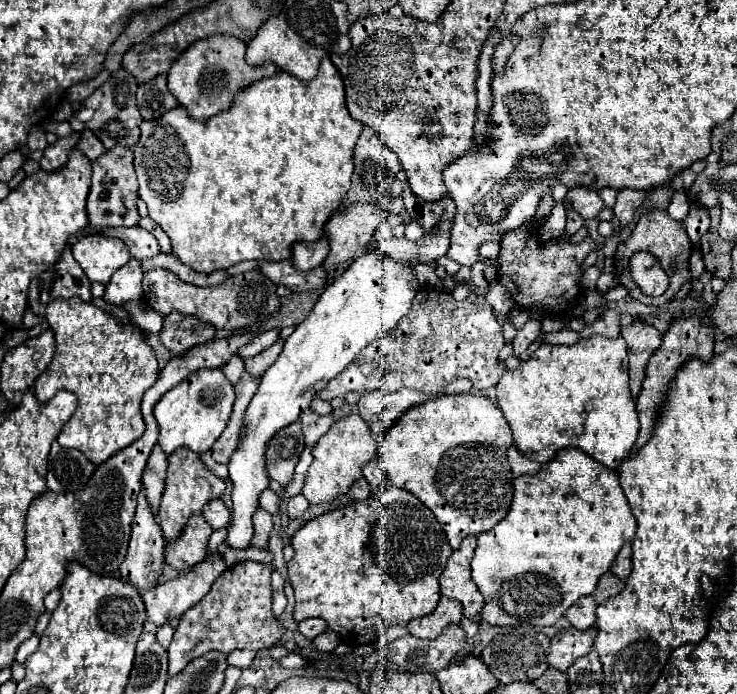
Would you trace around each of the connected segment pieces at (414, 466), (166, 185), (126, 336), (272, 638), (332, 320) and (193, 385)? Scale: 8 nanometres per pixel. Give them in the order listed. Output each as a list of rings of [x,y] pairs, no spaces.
[[[441,395],[423,407],[409,409],[377,445],[375,459],[383,461],[387,483],[411,491],[439,521],[453,549],[461,539],[493,529],[509,511],[513,499],[513,473],[507,461],[507,447],[513,445],[511,429],[497,405],[477,395]]]
[[[323,59],[319,67],[319,75],[313,81],[301,81],[293,75],[287,75],[285,71],[277,71],[271,79],[261,79],[259,83],[253,83],[235,99],[235,107],[231,111],[223,111],[223,115],[215,115],[215,119],[203,121],[191,121],[187,119],[187,111],[183,107],[175,107],[171,113],[163,115],[161,119],[149,123],[141,123],[141,139],[133,147],[133,165],[137,171],[139,181],[139,197],[145,201],[149,209],[149,217],[169,235],[173,243],[173,253],[177,259],[185,265],[189,265],[197,273],[213,273],[219,269],[229,269],[241,261],[247,259],[259,259],[259,261],[281,261],[291,259],[291,247],[299,241],[317,241],[325,235],[325,223],[329,217],[339,209],[341,201],[345,199],[349,187],[351,187],[351,173],[353,173],[353,147],[361,135],[363,125],[359,125],[355,119],[351,119],[347,107],[345,107],[345,91],[343,91],[343,79],[331,59]]]
[[[79,297],[53,299],[45,309],[45,321],[55,335],[57,351],[47,371],[43,371],[35,381],[35,397],[39,403],[47,403],[61,389],[67,389],[77,395],[77,401],[79,401],[77,411],[73,413],[69,423],[65,423],[57,441],[63,449],[79,449],[83,455],[87,455],[87,459],[91,459],[93,465],[101,465],[109,457],[113,457],[115,453],[119,453],[121,449],[137,441],[145,431],[145,423],[141,417],[141,399],[143,399],[143,393],[159,377],[155,353],[135,325],[127,321],[121,325],[113,315],[105,313],[103,309],[91,303],[81,301]]]
[[[241,561],[229,567],[211,587],[211,591],[203,597],[203,603],[191,607],[187,615],[183,615],[181,625],[175,631],[173,643],[169,647],[169,677],[183,671],[183,667],[209,651],[221,651],[229,655],[235,649],[259,651],[275,645],[283,627],[271,613],[271,573],[273,565],[263,565],[255,561]]]
[[[367,251],[357,257],[339,277],[333,279],[329,287],[325,287],[307,319],[295,327],[293,335],[285,341],[277,361],[261,377],[261,385],[243,417],[245,431],[241,435],[241,443],[227,465],[229,479],[233,481],[233,513],[225,537],[227,547],[251,547],[251,519],[259,509],[259,495],[271,483],[271,477],[265,469],[265,449],[271,437],[283,427],[295,423],[301,411],[311,407],[313,397],[331,379],[335,379],[359,355],[363,347],[367,347],[373,339],[387,335],[387,331],[391,331],[411,309],[419,281],[415,279],[415,273],[409,265],[411,263],[395,263],[379,251]]]
[[[223,369],[193,371],[179,385],[169,389],[153,407],[153,415],[161,427],[159,447],[167,453],[167,457],[179,447],[187,447],[199,455],[207,453],[213,447],[215,439],[223,433],[233,403],[233,385],[223,375]]]

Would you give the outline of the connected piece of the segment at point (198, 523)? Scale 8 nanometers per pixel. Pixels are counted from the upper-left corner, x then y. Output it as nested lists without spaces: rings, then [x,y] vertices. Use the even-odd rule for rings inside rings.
[[[193,515],[183,529],[183,535],[179,535],[179,541],[167,543],[165,547],[165,557],[167,563],[171,563],[173,569],[177,571],[189,571],[197,563],[207,559],[207,543],[211,537],[213,529],[211,525],[203,519],[203,515]]]

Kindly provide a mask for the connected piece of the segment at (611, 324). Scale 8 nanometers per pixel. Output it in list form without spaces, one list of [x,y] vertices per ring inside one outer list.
[[[607,309],[593,325],[587,325],[589,329],[583,329],[579,335],[581,337],[591,337],[591,335],[605,335],[605,337],[617,337],[621,327],[619,327],[619,311],[617,309]]]

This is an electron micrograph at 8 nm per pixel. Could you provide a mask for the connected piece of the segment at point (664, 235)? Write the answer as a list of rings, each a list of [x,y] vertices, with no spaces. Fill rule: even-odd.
[[[649,211],[649,213],[643,213],[643,215],[641,215],[641,219],[639,219],[639,223],[635,225],[631,237],[625,239],[625,241],[621,243],[621,247],[617,247],[617,253],[615,253],[615,273],[617,273],[619,283],[625,285],[629,291],[633,291],[633,297],[635,297],[635,299],[647,301],[647,303],[653,303],[653,305],[659,305],[659,303],[671,301],[673,295],[681,289],[681,285],[691,279],[689,257],[691,257],[691,241],[689,241],[689,237],[687,237],[687,233],[685,233],[683,223],[671,219],[665,211]],[[637,251],[653,253],[653,257],[661,263],[663,271],[665,271],[667,277],[669,277],[669,289],[667,289],[661,297],[657,297],[657,299],[653,299],[653,297],[649,299],[649,297],[645,297],[643,293],[639,293],[639,289],[637,289],[637,285],[633,283],[631,275],[627,275],[627,261],[629,261],[631,255],[637,253]],[[673,261],[677,263],[677,267],[671,267]]]

